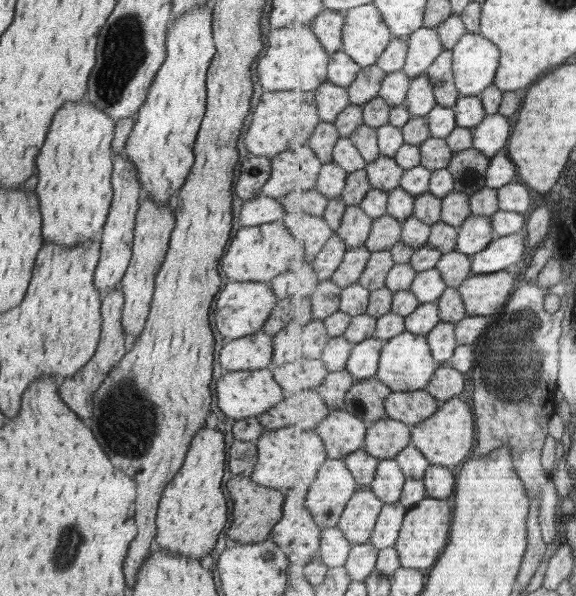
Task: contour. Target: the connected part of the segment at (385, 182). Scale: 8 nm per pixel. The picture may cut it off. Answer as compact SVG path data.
M385 155L369 164L368 169L374 188L389 192L402 188L403 178L408 172L396 158Z

